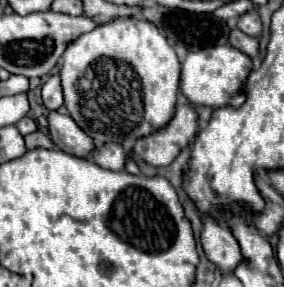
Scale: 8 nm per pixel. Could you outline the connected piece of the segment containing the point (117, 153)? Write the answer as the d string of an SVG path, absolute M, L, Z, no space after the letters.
M105 144L103 148L97 148L93 154L93 160L107 170L125 170L127 152L119 144Z

